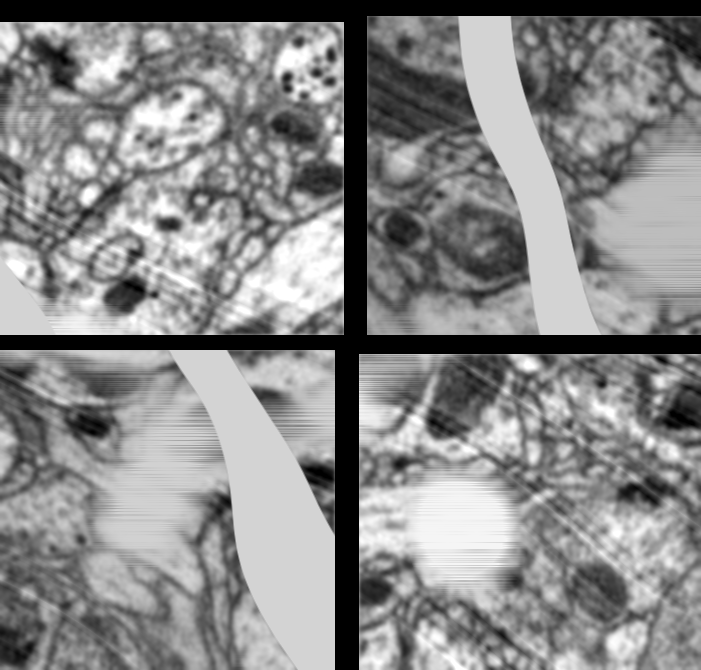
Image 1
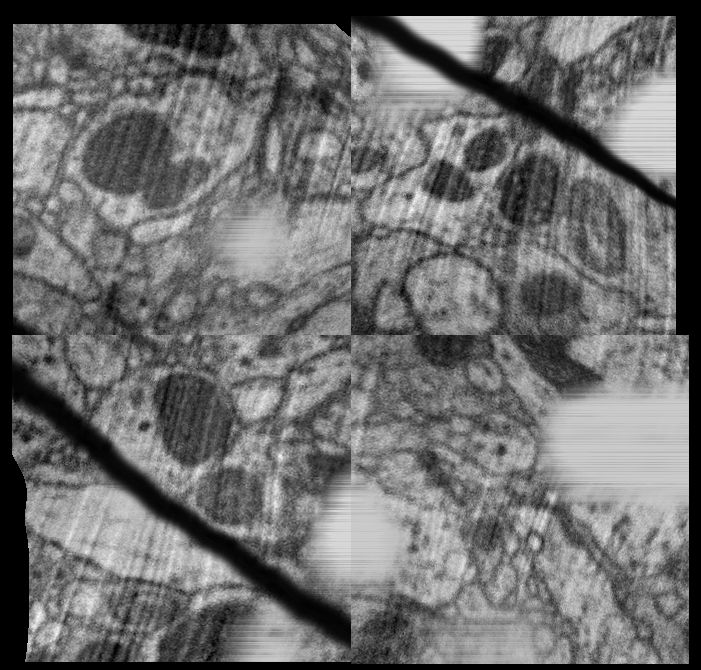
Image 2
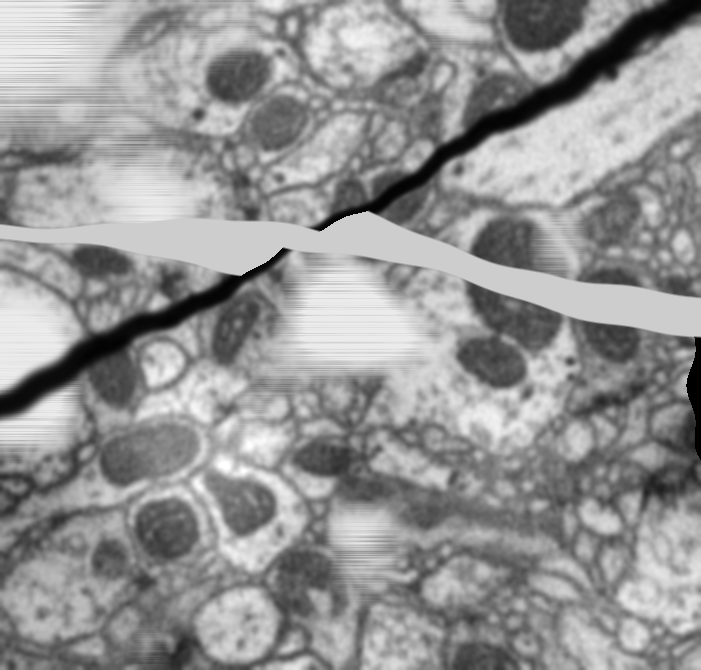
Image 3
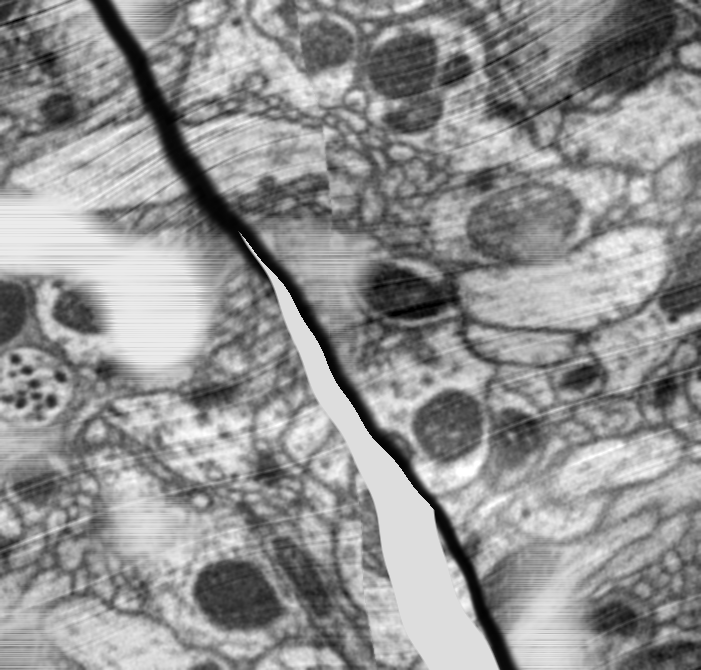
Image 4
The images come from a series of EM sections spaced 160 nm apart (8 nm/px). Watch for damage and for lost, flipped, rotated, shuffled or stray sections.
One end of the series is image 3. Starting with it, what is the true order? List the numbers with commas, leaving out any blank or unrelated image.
3, 2, 4, 1

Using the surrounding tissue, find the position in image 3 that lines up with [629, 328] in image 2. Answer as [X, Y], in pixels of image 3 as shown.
[97, 652]

